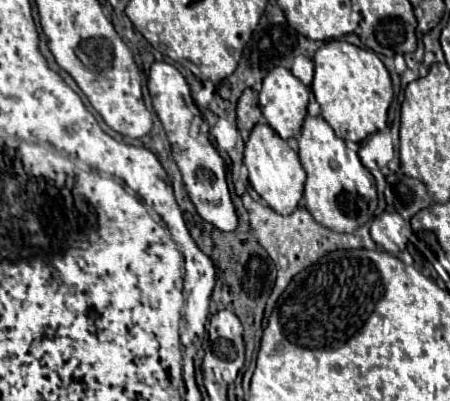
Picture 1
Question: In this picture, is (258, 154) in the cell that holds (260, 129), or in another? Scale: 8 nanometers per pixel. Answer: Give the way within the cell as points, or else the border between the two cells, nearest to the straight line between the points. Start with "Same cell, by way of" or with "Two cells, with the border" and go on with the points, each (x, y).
Same cell, by way of (256, 142)

